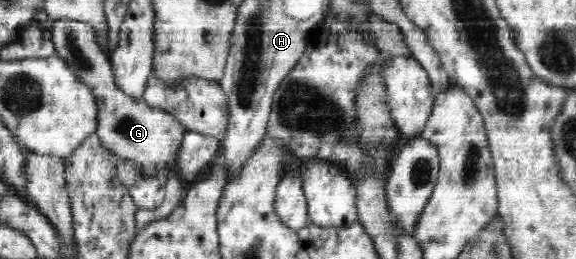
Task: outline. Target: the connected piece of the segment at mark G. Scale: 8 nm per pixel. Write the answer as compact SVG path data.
M75 19L53 20L51 40L55 51L67 62L73 74L93 90L99 101L96 134L102 146L118 158L130 159L140 166L143 175L157 175L167 163L175 159L183 135L188 130L163 108L152 108L144 98L139 101L125 94L117 84L110 59L97 43L94 27Z

